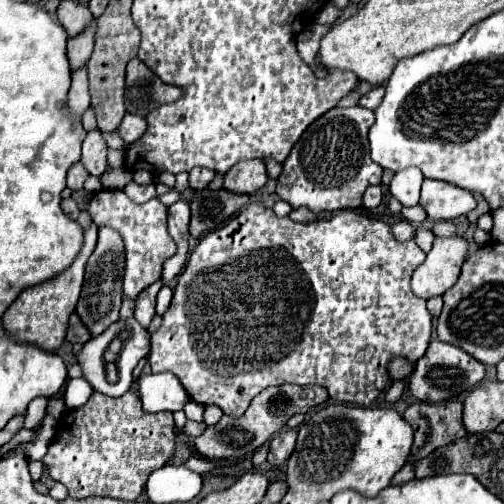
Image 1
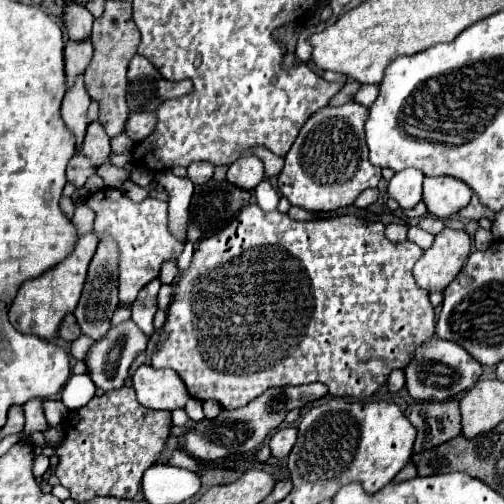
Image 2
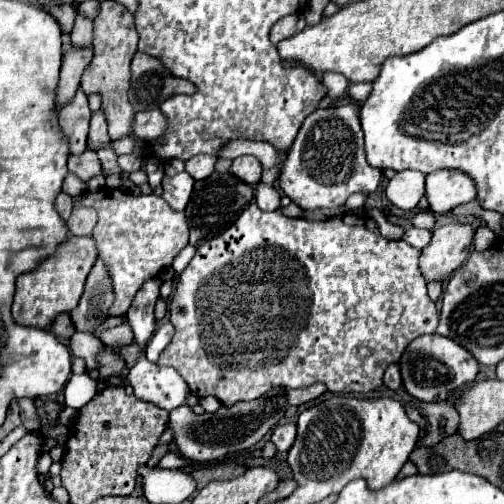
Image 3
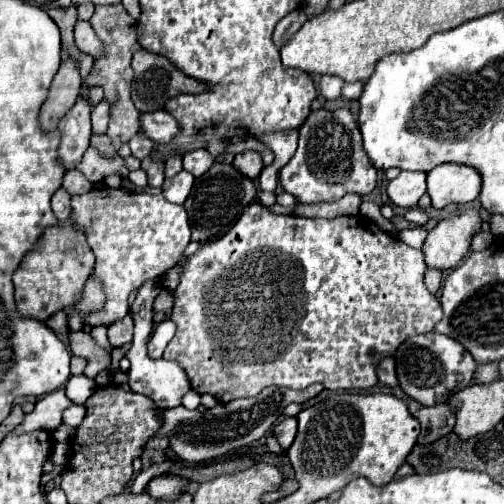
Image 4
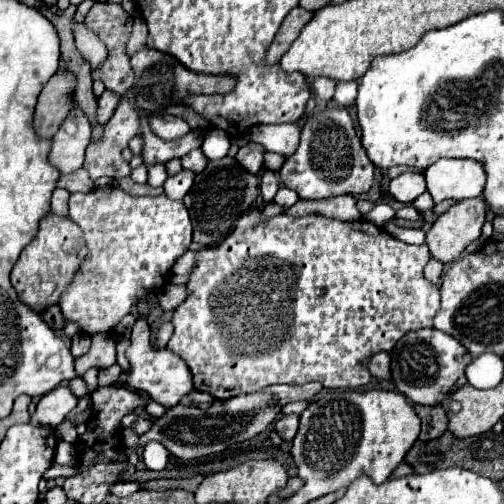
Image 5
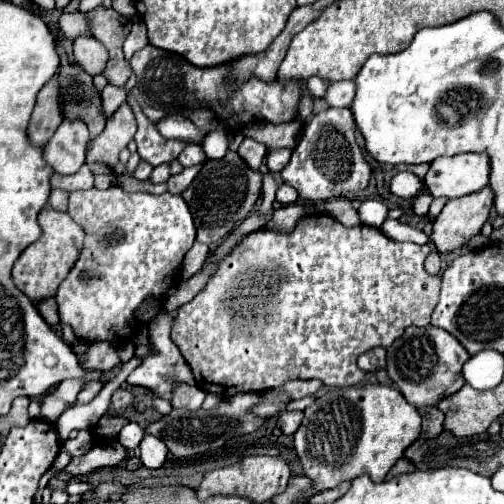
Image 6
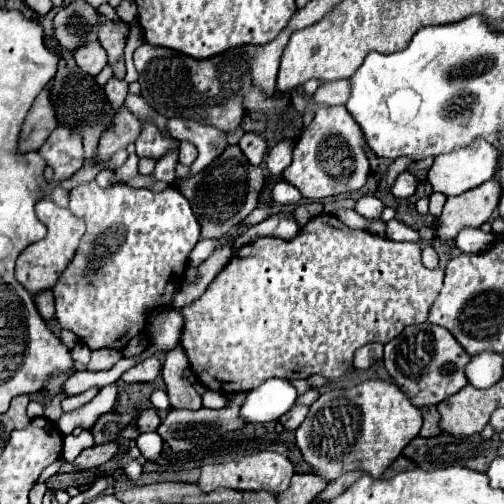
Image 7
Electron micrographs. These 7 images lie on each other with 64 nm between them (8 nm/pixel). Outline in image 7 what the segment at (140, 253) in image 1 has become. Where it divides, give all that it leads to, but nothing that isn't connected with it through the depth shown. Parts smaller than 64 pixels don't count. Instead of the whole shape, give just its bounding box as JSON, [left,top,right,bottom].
[52,180,200,350]

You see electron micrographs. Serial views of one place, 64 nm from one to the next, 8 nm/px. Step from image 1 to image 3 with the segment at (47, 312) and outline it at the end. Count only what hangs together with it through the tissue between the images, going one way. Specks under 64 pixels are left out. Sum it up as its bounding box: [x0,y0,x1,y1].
[12,236,98,328]

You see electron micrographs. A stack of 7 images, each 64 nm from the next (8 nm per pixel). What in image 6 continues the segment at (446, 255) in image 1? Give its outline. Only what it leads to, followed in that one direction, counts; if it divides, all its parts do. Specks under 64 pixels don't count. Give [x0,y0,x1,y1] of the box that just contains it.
[432,186,494,252]

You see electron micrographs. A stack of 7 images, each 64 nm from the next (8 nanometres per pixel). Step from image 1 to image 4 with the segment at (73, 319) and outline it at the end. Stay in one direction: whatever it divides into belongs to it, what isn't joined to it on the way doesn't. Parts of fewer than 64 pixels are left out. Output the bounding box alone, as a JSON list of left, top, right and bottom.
[46,310,68,334]

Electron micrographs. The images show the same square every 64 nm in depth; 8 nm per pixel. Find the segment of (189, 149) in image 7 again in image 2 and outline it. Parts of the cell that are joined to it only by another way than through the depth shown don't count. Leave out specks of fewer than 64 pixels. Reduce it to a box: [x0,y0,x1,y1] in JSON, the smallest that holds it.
[188,162,214,184]

